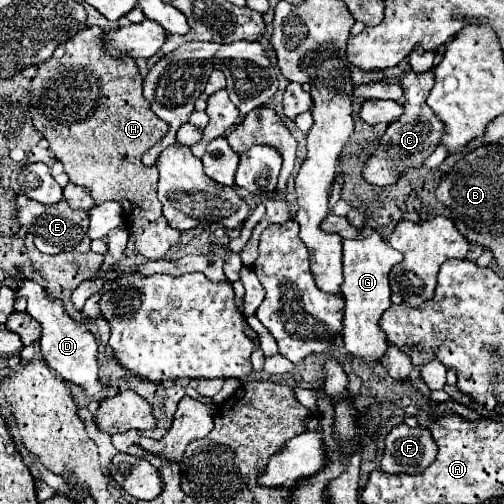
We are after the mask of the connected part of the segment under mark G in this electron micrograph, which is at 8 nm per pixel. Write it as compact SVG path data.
M369 231L357 239L343 241L343 285L341 293L345 297L345 329L343 341L351 355L357 355L363 363L381 361L387 353L387 337L381 331L379 319L393 305L389 289L389 271L401 261L401 253L395 251L387 239L379 233Z

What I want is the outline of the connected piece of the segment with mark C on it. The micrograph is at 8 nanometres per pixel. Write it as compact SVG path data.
M409 71L405 77L403 77L403 115L401 119L393 121L385 135L381 137L379 141L379 147L377 151L371 155L369 163L365 165L363 169L363 177L367 183L373 183L373 185L393 185L397 181L397 177L409 169L409 167L421 167L421 161L425 157L429 157L429 153L439 145L439 139L441 139L441 133L443 133L443 125L441 121L435 117L435 113L429 109L427 105L427 97L429 97L429 91L433 89L433 73L423 73L423 75L417 75L413 71Z

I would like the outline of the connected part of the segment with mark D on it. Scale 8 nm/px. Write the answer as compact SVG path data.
M25 279L23 283L19 283L17 295L27 299L27 313L29 313L35 321L39 321L39 325L43 327L39 345L41 345L41 353L43 353L47 365L49 365L57 375L61 375L63 379L67 379L69 383L75 383L77 387L81 387L87 397L97 397L97 395L101 395L103 383L101 383L101 379L99 379L99 369L97 369L97 359L95 359L95 357L97 357L97 343L95 343L95 337L85 329L85 325L73 321L73 319L65 313L61 301L53 301L53 299L45 293L45 289L43 289L41 285L37 285L35 281Z

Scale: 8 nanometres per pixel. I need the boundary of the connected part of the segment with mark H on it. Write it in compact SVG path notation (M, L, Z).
M85 27L81 29L81 33L77 33L77 37L65 43L65 55L61 59L51 57L47 63L39 65L39 73L31 81L33 121L43 121L41 125L37 125L37 129L47 135L45 139L49 141L49 149L65 165L65 173L69 175L69 179L77 185L87 187L95 205L101 205L109 199L117 201L127 213L125 227L135 239L139 253L147 259L163 259L185 231L173 229L165 221L161 201L157 199L157 165L143 165L141 157L147 149L151 149L167 135L169 123L155 117L149 109L149 101L145 101L145 97L141 95L143 77L135 65L135 59L129 55L111 57L105 51L103 35L105 33L101 27Z

